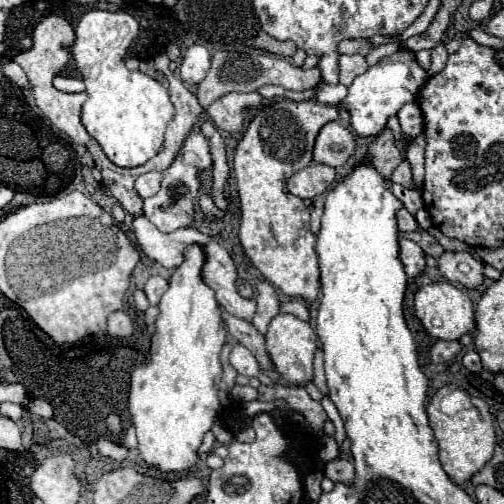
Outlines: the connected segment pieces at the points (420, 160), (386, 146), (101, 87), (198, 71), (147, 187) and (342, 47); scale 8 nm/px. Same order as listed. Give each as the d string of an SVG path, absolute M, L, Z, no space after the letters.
M420 132L420 136L410 144L406 152L406 160L412 164L412 174L416 182L416 190L422 190L422 180L424 180L424 150L426 150L426 134Z
M386 128L368 148L368 160L374 164L374 168L390 180L394 168L402 162L402 154L394 144L394 134L390 128Z
M90 10L84 14L76 26L76 40L70 48L76 66L84 78L88 100L82 106L82 124L88 130L88 134L102 146L104 154L122 168L136 168L146 164L150 158L154 158L164 144L164 132L168 122L174 116L174 106L170 102L168 90L156 82L154 78L142 74L140 70L130 72L124 66L124 56L134 38L138 36L138 22L128 12L110 12L110 10Z
M192 44L182 54L182 62L178 68L180 78L186 84L198 84L210 68L210 54L202 44Z
M148 172L148 174L142 174L138 180L136 180L136 190L142 198L148 198L148 196L154 196L160 188L160 182L162 182L162 172Z
M342 40L338 44L340 54L362 54L366 56L370 52L370 42L368 40Z

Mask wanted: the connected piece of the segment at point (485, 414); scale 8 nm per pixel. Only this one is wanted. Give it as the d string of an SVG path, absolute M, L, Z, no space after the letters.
M460 388L446 394L440 400L442 394L436 394L428 406L428 420L434 430L434 438L440 446L440 464L444 472L454 480L456 484L468 482L478 470L484 468L484 464L494 454L496 446L496 430L494 420L490 414L490 408L484 400L474 398L472 405L471 396Z

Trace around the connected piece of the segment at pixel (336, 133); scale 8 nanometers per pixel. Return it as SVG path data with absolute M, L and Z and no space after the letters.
M326 122L316 136L312 162L336 168L344 164L354 154L354 150L356 142L350 130L346 130L338 122Z

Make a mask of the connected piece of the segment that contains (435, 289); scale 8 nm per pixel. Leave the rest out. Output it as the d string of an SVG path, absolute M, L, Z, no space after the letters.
M430 282L418 288L414 296L414 314L420 318L424 328L440 340L458 340L466 332L474 330L474 304L472 300L450 282Z

